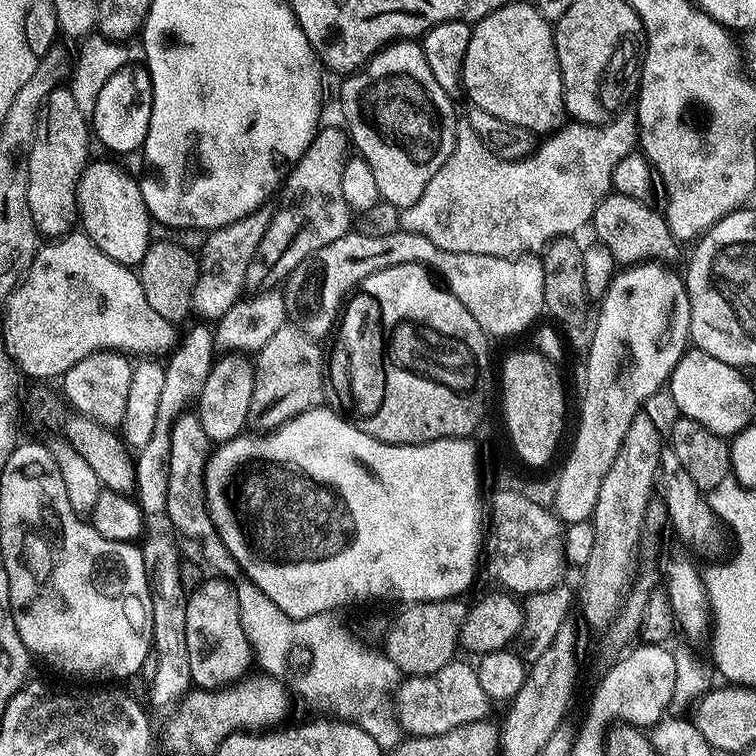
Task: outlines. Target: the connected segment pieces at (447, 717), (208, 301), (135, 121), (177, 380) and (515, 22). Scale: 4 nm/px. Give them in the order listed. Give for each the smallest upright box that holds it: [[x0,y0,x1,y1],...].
[[398,658,490,736],[192,203,274,318],[90,62,152,153],[136,324,216,517],[460,2,565,134]]

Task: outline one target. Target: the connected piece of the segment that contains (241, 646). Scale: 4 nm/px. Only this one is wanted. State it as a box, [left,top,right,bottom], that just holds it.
[186,579,254,690]

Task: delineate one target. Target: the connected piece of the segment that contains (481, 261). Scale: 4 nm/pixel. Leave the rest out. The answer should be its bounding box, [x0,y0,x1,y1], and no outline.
[283,230,545,338]

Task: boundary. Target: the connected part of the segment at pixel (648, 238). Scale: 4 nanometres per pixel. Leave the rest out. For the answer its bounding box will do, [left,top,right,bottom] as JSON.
[590,194,674,266]

